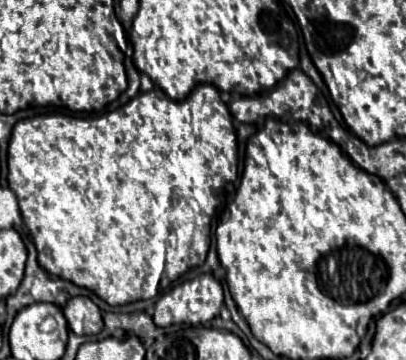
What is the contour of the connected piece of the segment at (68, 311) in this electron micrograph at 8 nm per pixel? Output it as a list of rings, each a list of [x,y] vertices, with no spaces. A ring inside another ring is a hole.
[[[75,296],[67,306],[63,308],[63,314],[67,318],[69,328],[78,335],[98,334],[103,328],[101,312],[95,304],[91,304],[85,296]]]

